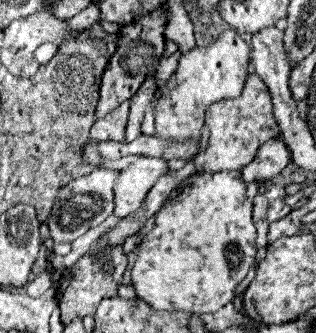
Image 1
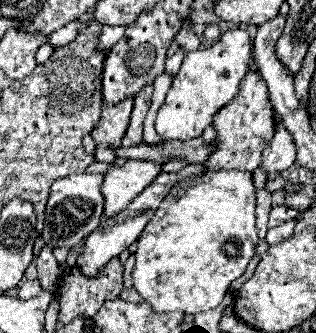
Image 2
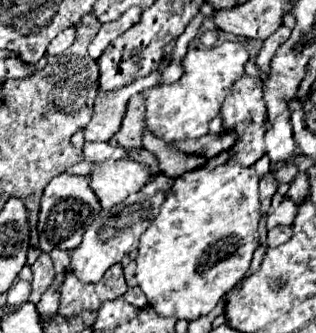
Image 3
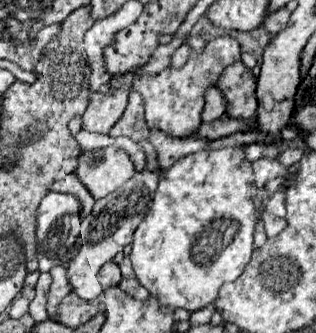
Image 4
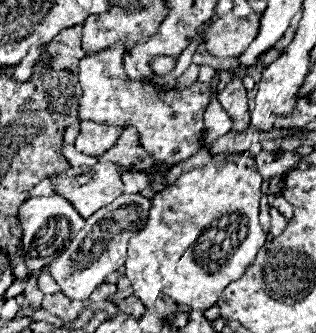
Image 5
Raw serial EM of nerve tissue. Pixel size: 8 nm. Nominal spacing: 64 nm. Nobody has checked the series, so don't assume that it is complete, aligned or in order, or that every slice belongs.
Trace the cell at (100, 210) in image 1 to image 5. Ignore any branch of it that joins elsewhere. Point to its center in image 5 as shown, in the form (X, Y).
(49, 223)

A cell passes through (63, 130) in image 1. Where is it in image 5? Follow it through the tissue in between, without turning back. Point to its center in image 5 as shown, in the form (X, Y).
(26, 149)

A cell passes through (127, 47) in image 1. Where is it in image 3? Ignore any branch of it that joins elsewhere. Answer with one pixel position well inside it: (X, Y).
(137, 54)

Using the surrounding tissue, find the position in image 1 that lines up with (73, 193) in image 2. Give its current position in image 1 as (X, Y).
(74, 194)

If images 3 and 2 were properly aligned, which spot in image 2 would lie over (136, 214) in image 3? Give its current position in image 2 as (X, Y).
(132, 214)

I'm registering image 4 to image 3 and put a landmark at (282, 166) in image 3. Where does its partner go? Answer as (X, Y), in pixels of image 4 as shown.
(279, 157)

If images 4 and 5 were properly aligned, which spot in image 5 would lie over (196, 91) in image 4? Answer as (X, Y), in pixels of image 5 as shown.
(199, 113)

